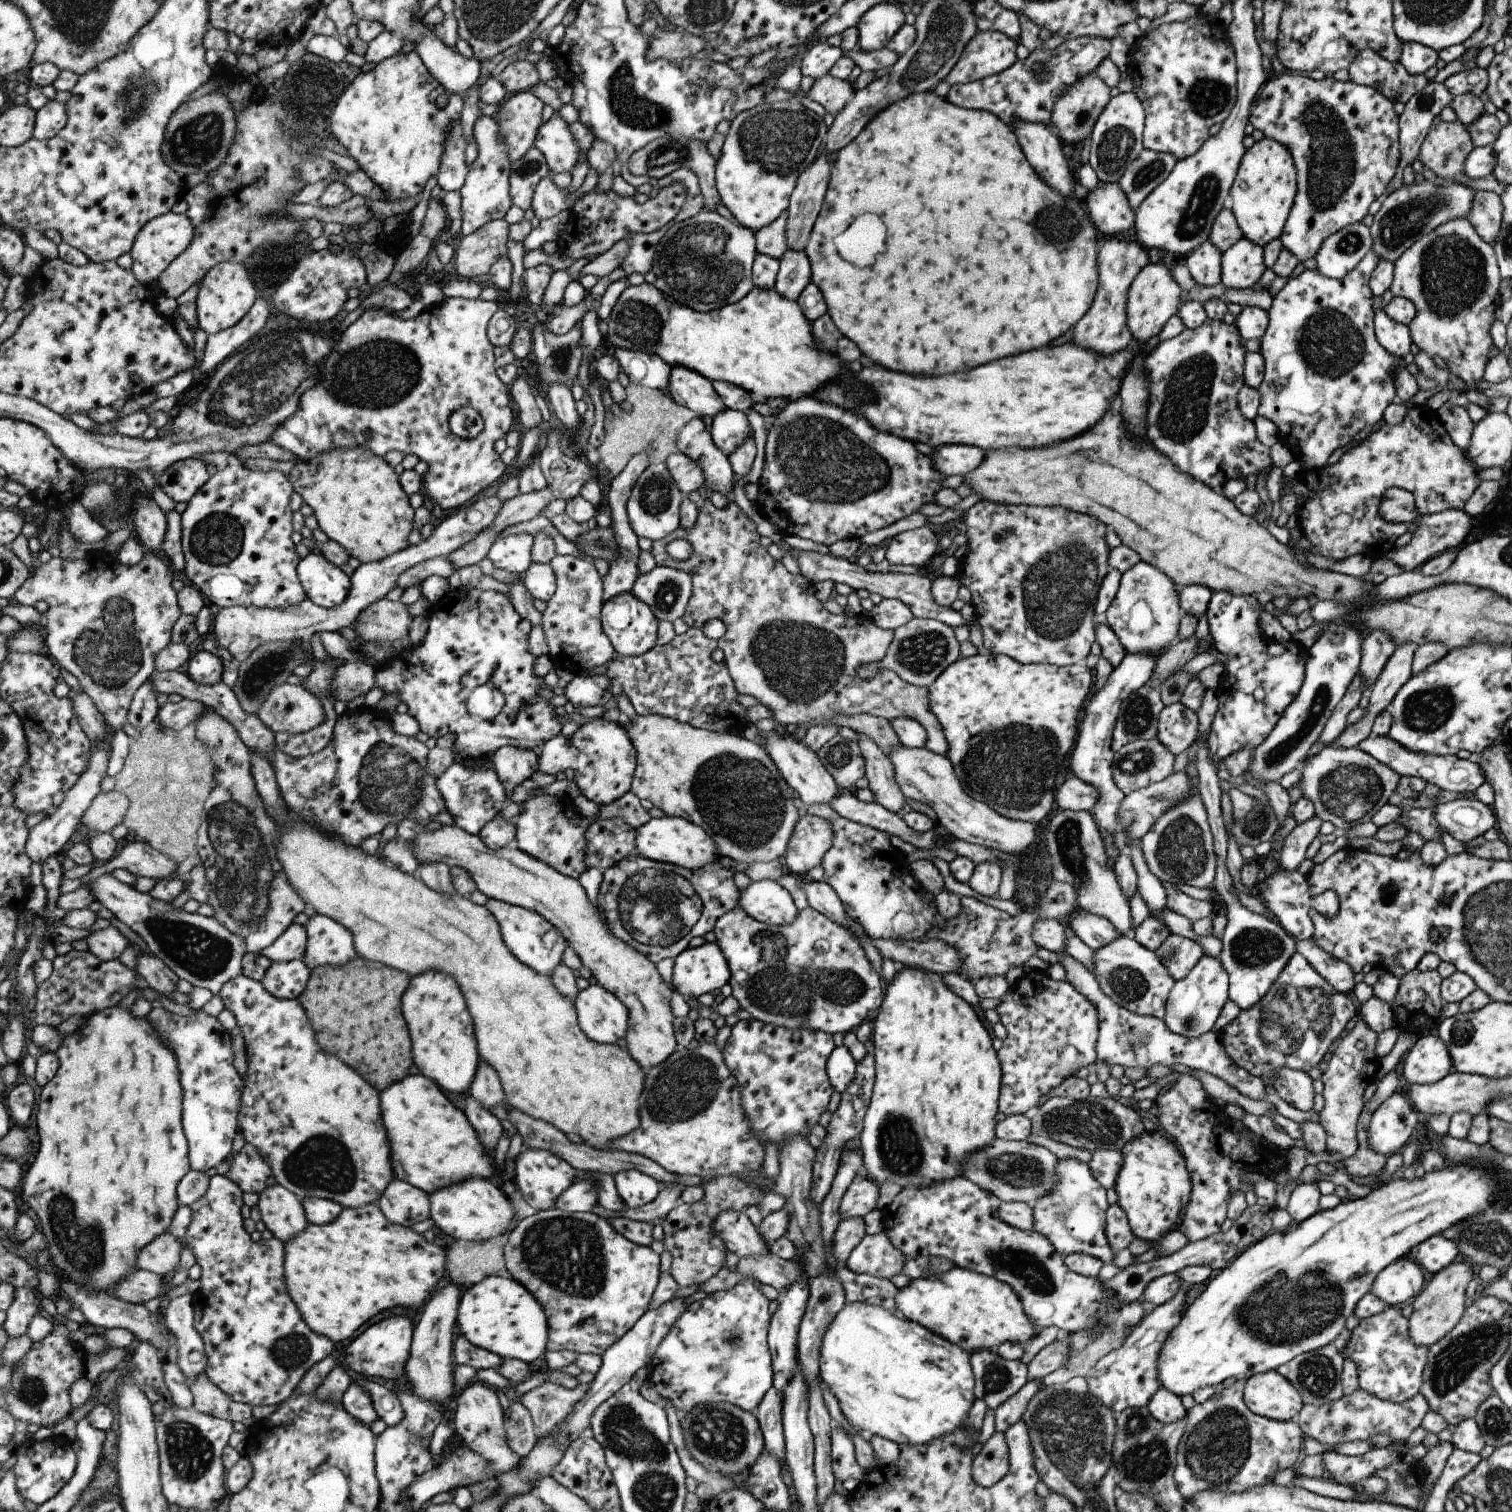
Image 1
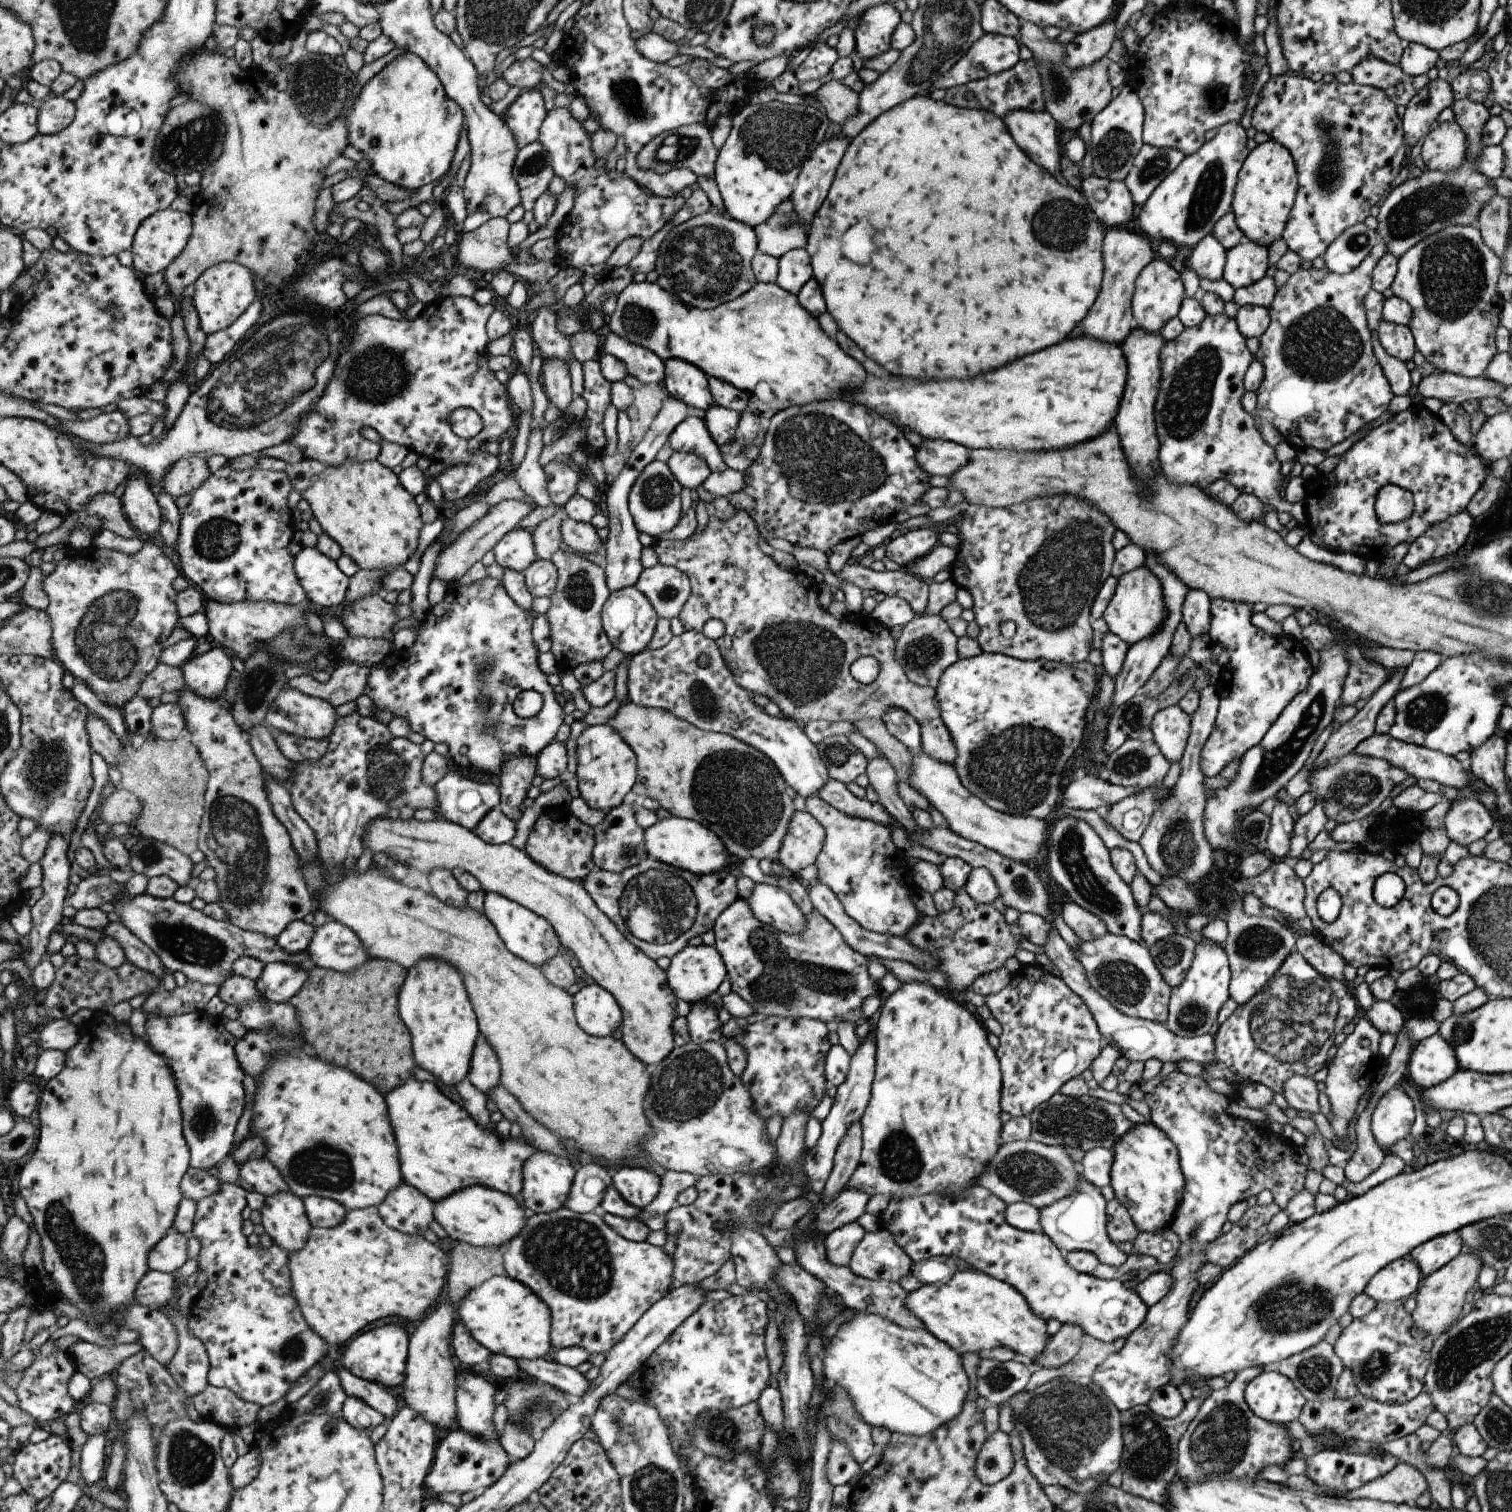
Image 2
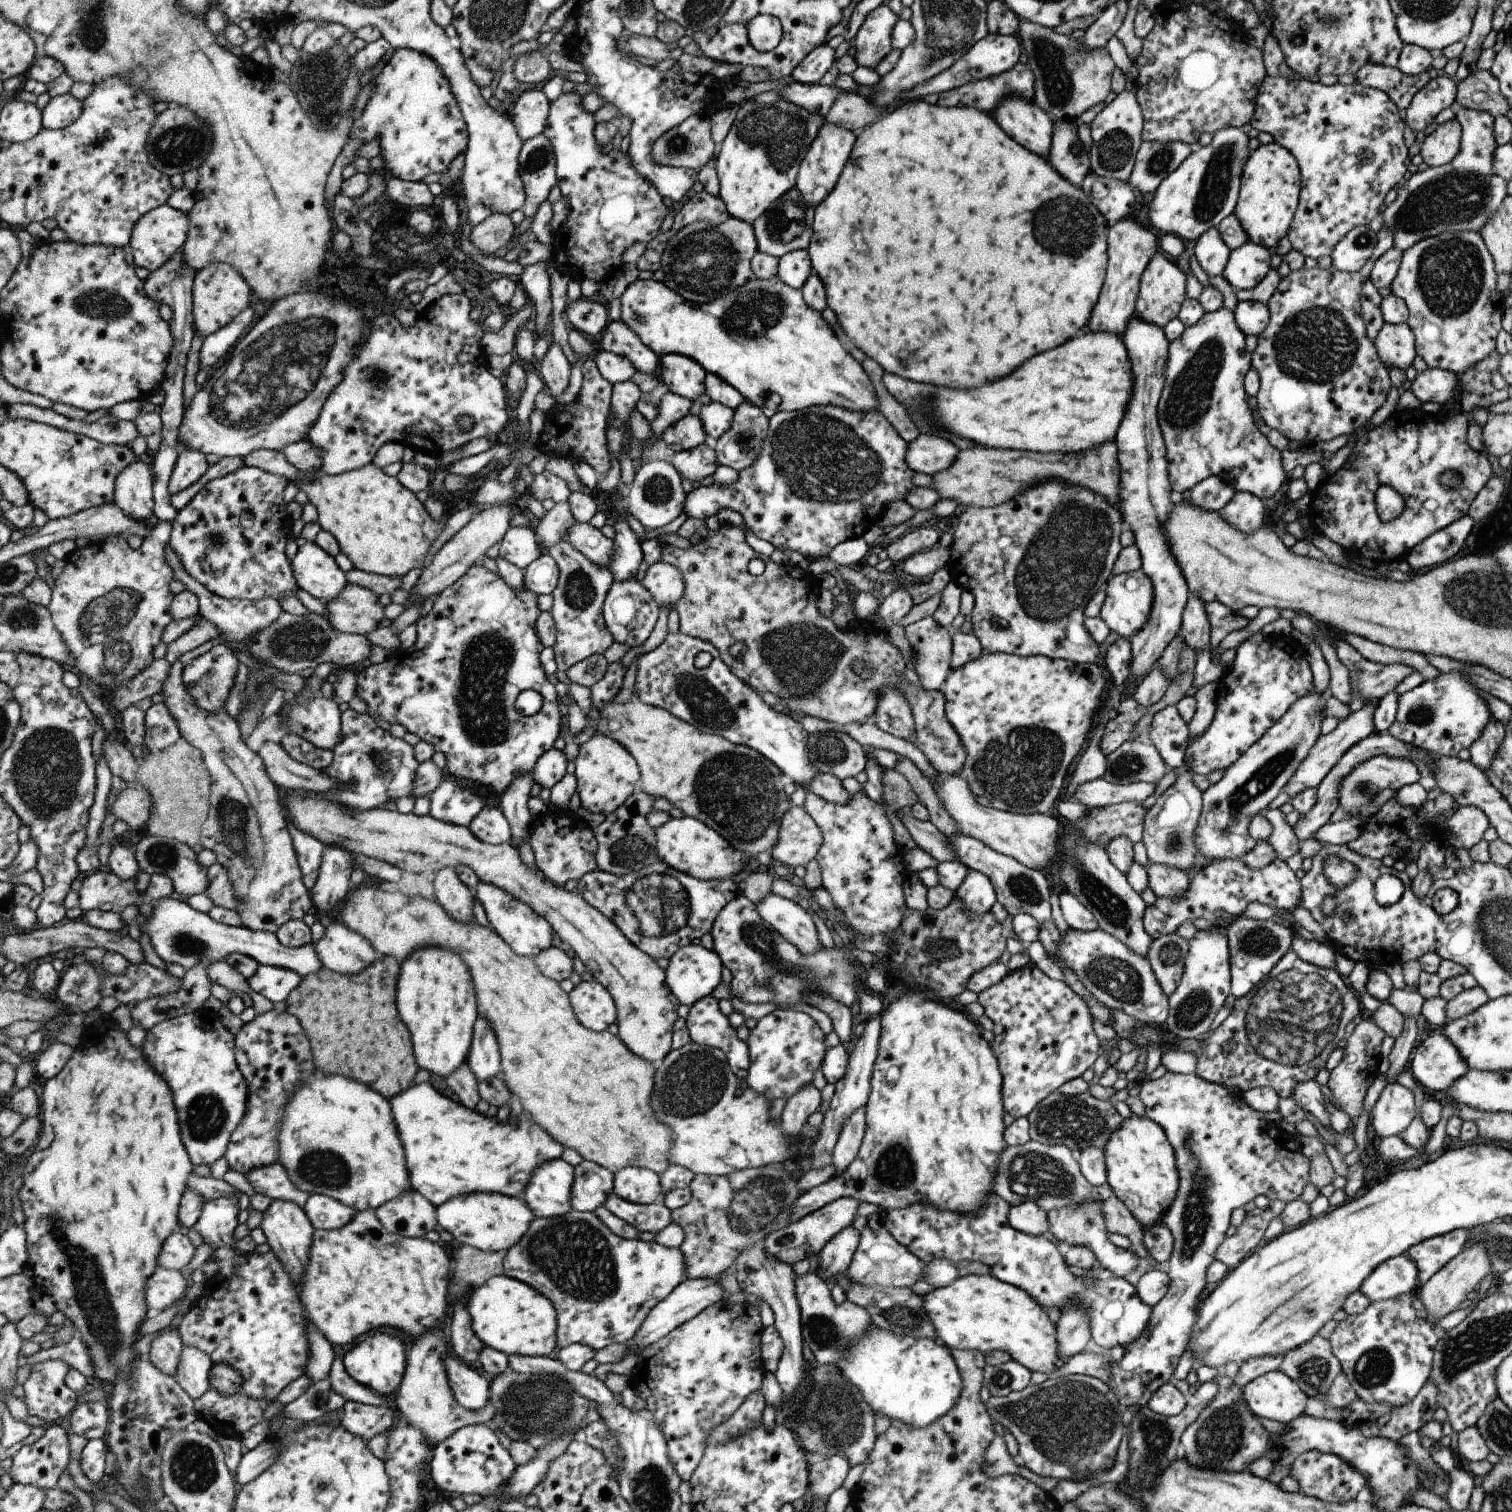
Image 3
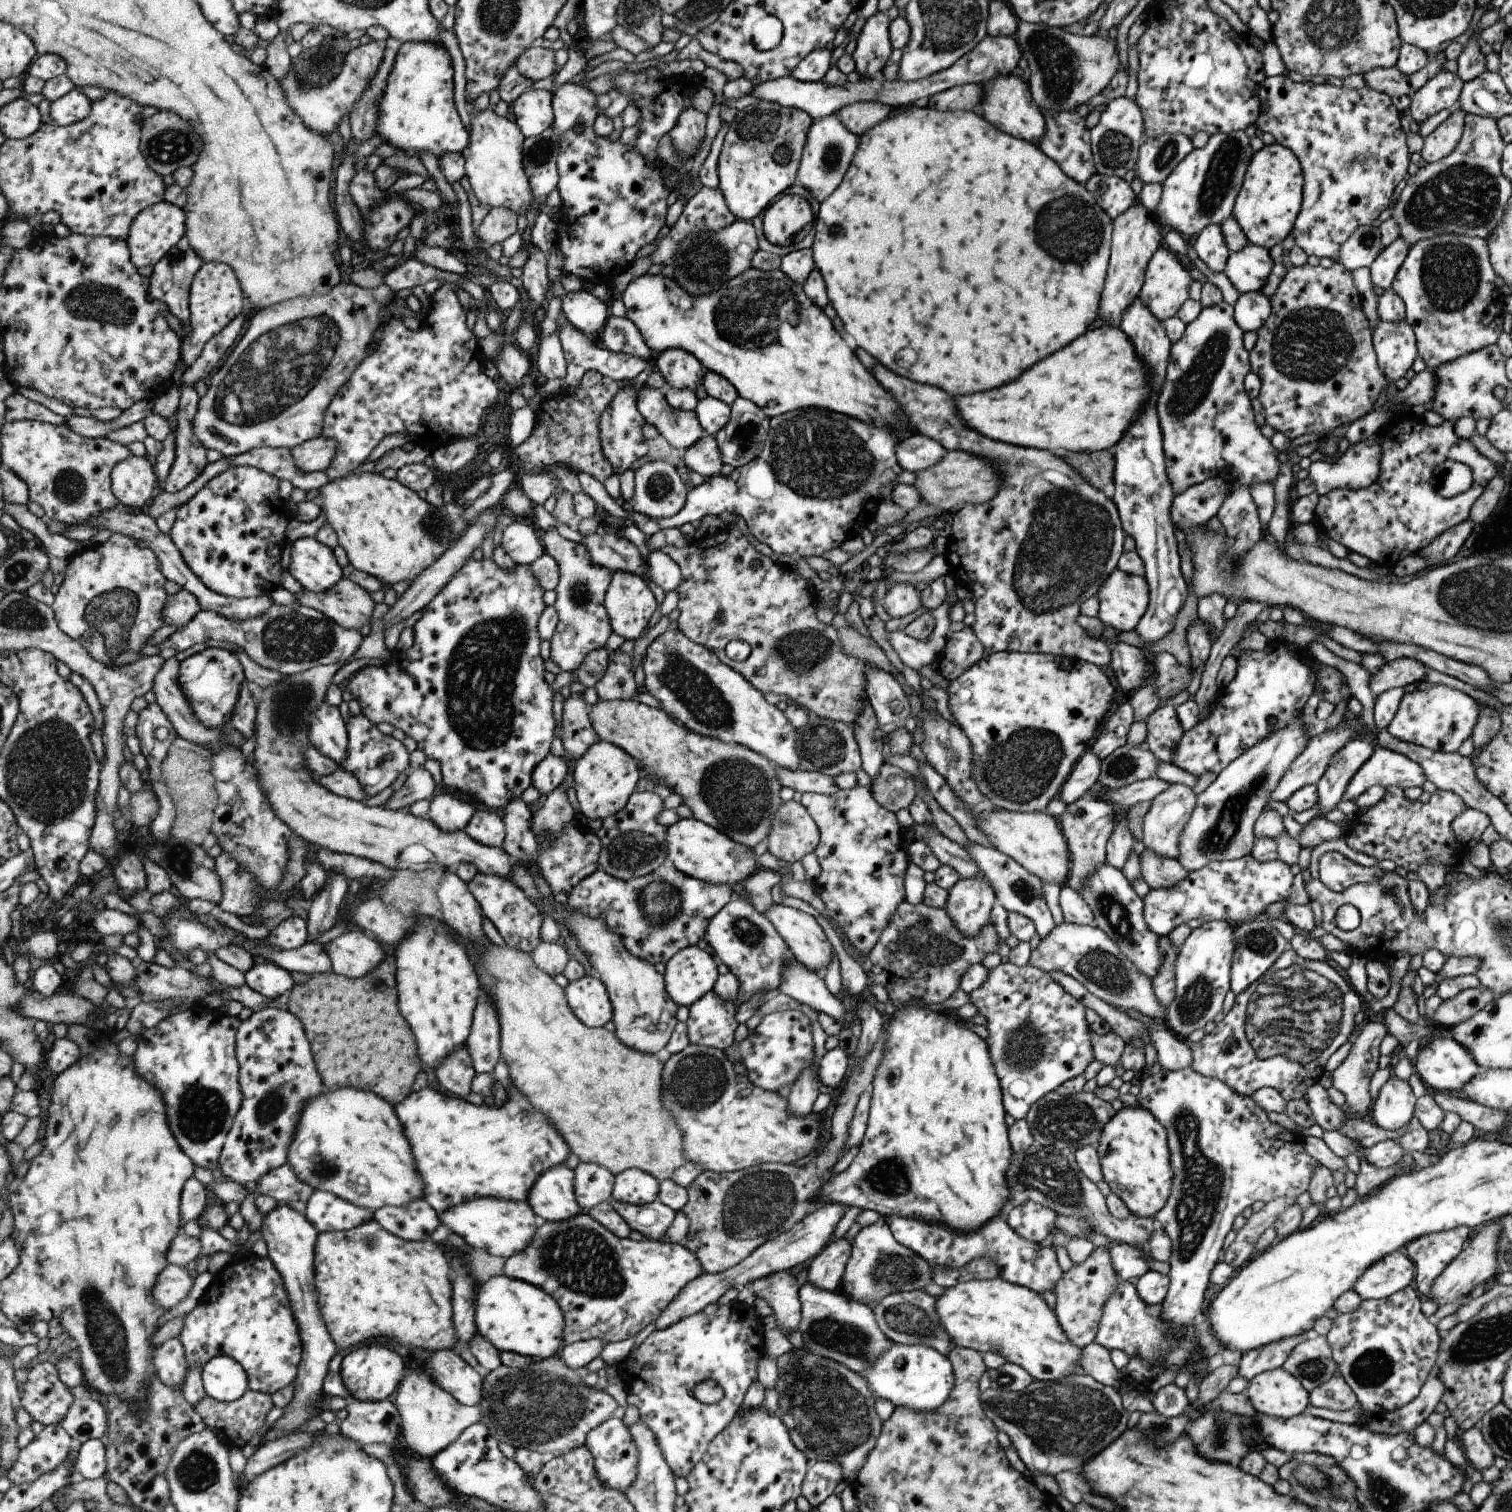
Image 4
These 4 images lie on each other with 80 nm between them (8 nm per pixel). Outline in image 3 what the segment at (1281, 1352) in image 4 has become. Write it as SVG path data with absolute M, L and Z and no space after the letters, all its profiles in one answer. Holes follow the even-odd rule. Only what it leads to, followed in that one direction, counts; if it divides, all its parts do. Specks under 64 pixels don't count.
M1263 1356L1263 1358L1250 1358L1239 1365L1230 1388L1217 1390L1215 1396L1197 1414L1195 1421L1192 1421L1183 1430L1176 1449L1176 1458L1185 1460L1191 1466L1207 1468L1207 1470L1247 1472L1247 1464L1251 1464L1253 1460L1257 1460L1261 1456L1270 1458L1280 1456L1280 1447L1275 1451L1275 1444L1268 1440L1269 1434L1255 1419L1249 1408L1243 1402L1239 1402L1239 1399L1242 1397L1245 1384L1267 1372L1277 1371L1281 1360L1282 1356Z

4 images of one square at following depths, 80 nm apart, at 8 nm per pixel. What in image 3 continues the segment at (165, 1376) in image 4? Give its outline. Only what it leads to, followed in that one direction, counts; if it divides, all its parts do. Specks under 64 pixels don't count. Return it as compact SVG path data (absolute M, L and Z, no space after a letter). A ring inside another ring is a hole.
M166 1326L155 1332L152 1350L150 1351L150 1360L165 1374L175 1377L181 1354L185 1348L183 1338L179 1330L171 1330L171 1326Z

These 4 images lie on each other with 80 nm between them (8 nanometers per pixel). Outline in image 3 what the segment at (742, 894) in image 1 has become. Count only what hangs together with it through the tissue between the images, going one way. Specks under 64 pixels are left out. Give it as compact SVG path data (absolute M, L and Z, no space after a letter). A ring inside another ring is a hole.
M769 892L755 904L755 910L761 921L797 946L801 956L813 956L822 949L811 916L795 902Z

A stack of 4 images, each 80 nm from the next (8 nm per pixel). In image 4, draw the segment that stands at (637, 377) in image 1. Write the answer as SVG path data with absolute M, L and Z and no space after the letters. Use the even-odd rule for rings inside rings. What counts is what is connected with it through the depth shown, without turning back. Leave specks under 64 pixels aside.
M608 316L602 337L607 350L641 357L646 360L646 364L651 364L653 361L653 351L645 344L638 328L625 316Z

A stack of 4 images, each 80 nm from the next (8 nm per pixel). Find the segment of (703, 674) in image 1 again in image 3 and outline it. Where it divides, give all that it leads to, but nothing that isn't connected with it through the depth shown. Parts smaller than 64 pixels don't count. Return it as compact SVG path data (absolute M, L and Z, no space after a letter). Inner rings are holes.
M677 632L677 634L667 633L661 646L653 648L646 654L641 654L635 663L635 696L633 700L643 704L658 707L669 712L682 722L687 722L695 730L704 734L720 735L729 740L731 744L742 745L769 760L783 775L785 781L792 782L794 786L807 786L813 782L813 778L818 773L810 760L810 748L808 747L808 733L803 730L801 724L795 720L788 712L775 712L771 706L767 706L747 684L743 684L737 676L729 671L729 668L721 661L717 648L711 646L707 640L699 640L693 636L687 636ZM699 652L707 652L711 656L711 663L707 668L695 668L693 660Z

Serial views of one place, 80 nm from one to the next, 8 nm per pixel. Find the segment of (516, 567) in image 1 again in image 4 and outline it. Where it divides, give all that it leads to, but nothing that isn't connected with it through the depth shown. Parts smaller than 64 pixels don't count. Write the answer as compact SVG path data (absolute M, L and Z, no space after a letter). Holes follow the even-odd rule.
M518 518L503 530L501 544L516 563L531 565L546 553L531 525L532 522Z

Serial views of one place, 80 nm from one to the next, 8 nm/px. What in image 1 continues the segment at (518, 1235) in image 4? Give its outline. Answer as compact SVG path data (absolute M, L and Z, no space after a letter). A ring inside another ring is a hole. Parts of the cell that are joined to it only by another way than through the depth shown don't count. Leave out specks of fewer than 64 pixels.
M467 1178L463 1182L433 1192L429 1198L431 1198L431 1219L435 1227L454 1240L481 1242L513 1230L511 1224L515 1220L515 1210L511 1206L510 1199L489 1178Z

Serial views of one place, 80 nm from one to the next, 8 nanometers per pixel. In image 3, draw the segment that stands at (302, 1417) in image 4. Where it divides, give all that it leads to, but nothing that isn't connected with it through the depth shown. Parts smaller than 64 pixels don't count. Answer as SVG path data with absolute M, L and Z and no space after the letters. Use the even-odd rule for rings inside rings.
M274 1200L271 1206L263 1213L263 1220L260 1222L260 1228L266 1236L267 1243L270 1246L270 1251L275 1252L281 1262L285 1264L285 1268L289 1270L291 1278L295 1280L296 1285L301 1282L301 1274L305 1272L307 1264L309 1264L309 1252L313 1246L313 1238L316 1228L308 1218L308 1213L305 1208L297 1202L289 1200ZM309 1322L309 1344L311 1344L311 1356L307 1364L307 1376L311 1382L317 1384L325 1378L330 1378L330 1374L335 1364L335 1350L333 1344L321 1334L311 1322Z

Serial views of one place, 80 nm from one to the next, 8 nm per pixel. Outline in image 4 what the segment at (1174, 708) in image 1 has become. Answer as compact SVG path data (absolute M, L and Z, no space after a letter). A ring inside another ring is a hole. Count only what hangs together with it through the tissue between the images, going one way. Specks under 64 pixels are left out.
M1171 704L1157 707L1145 720L1148 751L1156 758L1172 764L1173 749L1180 741L1182 728Z

